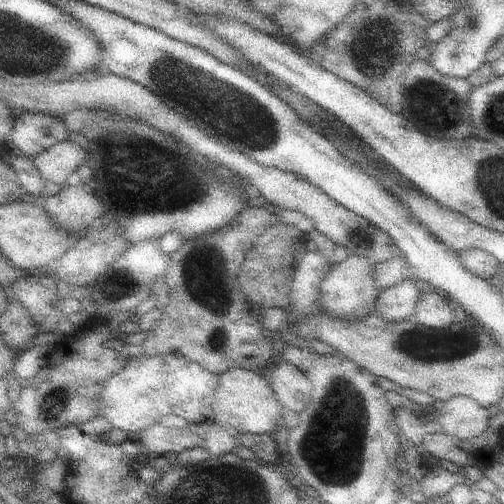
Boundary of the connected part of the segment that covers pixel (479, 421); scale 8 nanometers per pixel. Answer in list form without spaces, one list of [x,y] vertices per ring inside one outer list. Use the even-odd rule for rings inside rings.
[[[454,396],[444,404],[438,422],[453,440],[472,440],[488,430],[490,411],[468,396]]]

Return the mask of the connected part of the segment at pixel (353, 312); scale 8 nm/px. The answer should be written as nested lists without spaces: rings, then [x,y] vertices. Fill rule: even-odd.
[[[349,252],[346,258],[337,260],[331,267],[320,291],[322,294],[318,303],[322,304],[324,310],[330,310],[330,314],[338,314],[340,318],[364,318],[377,310],[377,299],[381,294],[376,282],[376,266],[368,256]]]

